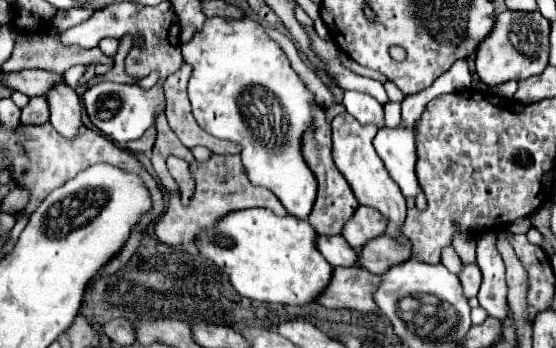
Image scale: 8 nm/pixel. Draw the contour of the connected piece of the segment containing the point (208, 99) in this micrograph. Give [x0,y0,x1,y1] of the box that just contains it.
[181,16,317,220]

